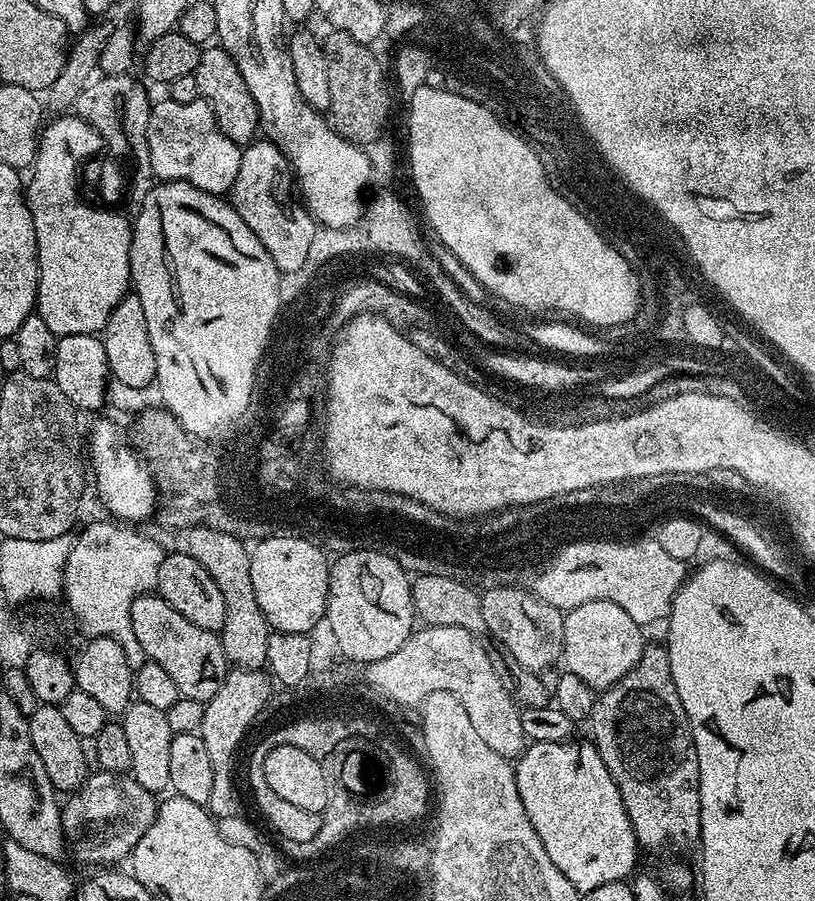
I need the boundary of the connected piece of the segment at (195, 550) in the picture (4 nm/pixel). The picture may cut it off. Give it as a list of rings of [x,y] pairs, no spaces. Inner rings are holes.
[[[207,527],[190,528],[183,533],[183,551],[206,566],[206,574],[214,578],[226,602],[226,622],[218,633],[224,653],[237,668],[259,669],[266,661],[270,629],[258,598],[254,598],[254,582],[250,582],[250,548],[239,536]]]

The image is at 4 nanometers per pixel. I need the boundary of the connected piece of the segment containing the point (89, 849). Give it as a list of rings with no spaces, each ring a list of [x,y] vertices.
[[[96,770],[89,775],[83,785],[71,793],[63,801],[61,826],[64,828],[64,839],[67,851],[80,864],[96,864],[92,866],[116,866],[119,860],[127,861],[131,857],[134,846],[150,830],[150,826],[156,817],[158,807],[157,797],[150,790],[142,790],[138,782],[133,780],[131,775],[117,774]]]

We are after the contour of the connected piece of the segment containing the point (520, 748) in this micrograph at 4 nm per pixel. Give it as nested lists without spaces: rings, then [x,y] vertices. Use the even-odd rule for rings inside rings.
[[[458,626],[417,627],[390,658],[382,658],[363,669],[363,683],[380,688],[379,693],[396,696],[404,704],[415,704],[424,692],[442,686],[466,706],[466,715],[474,730],[478,730],[478,738],[490,750],[506,758],[519,757],[526,747],[522,712],[516,709],[503,678],[496,673],[487,650],[476,639],[473,633]]]

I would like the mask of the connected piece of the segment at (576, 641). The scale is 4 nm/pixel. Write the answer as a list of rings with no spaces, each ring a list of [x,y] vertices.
[[[605,600],[582,602],[582,606],[574,606],[564,613],[563,667],[570,674],[578,674],[593,690],[614,686],[642,658],[646,639],[640,632],[643,632],[642,625],[634,622],[622,606]]]

